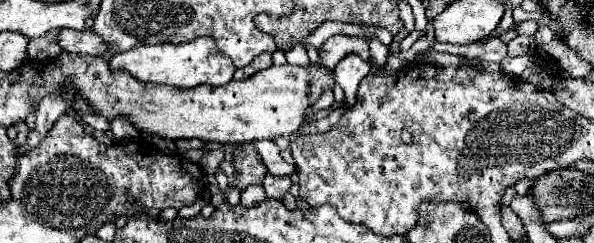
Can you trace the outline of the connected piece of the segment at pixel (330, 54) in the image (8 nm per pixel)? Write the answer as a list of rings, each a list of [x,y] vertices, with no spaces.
[[[334,35],[328,41],[322,43],[322,47],[318,49],[318,55],[322,59],[322,65],[334,69],[336,63],[348,55],[348,53],[358,53],[360,57],[364,57],[366,61],[370,61],[370,53],[368,53],[368,43],[360,41],[356,37],[348,37],[348,35]]]

